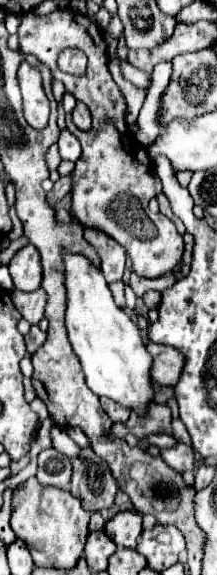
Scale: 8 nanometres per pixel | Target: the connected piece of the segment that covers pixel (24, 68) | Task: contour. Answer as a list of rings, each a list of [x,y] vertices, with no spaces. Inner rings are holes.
[[[23,61],[17,76],[23,95],[25,119],[33,129],[41,129],[47,125],[47,95],[43,91],[41,73],[37,67],[31,67]]]

